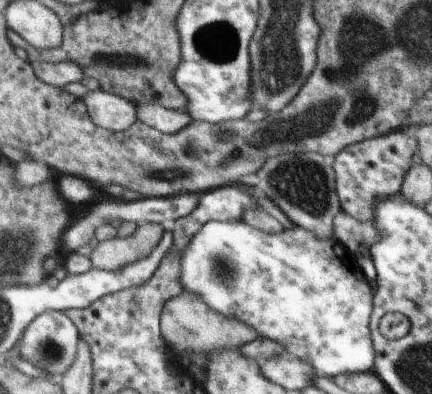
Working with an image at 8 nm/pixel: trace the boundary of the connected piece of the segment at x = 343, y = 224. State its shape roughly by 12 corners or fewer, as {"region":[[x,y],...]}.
{"region":[[343,211],[333,235],[354,254],[380,240],[373,219],[359,221]]}

